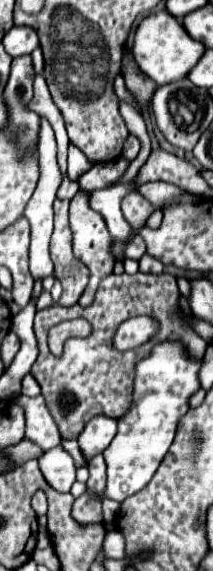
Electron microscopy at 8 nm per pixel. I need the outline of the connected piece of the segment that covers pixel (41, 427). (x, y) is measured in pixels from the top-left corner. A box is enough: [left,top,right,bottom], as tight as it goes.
[17,396,61,450]

